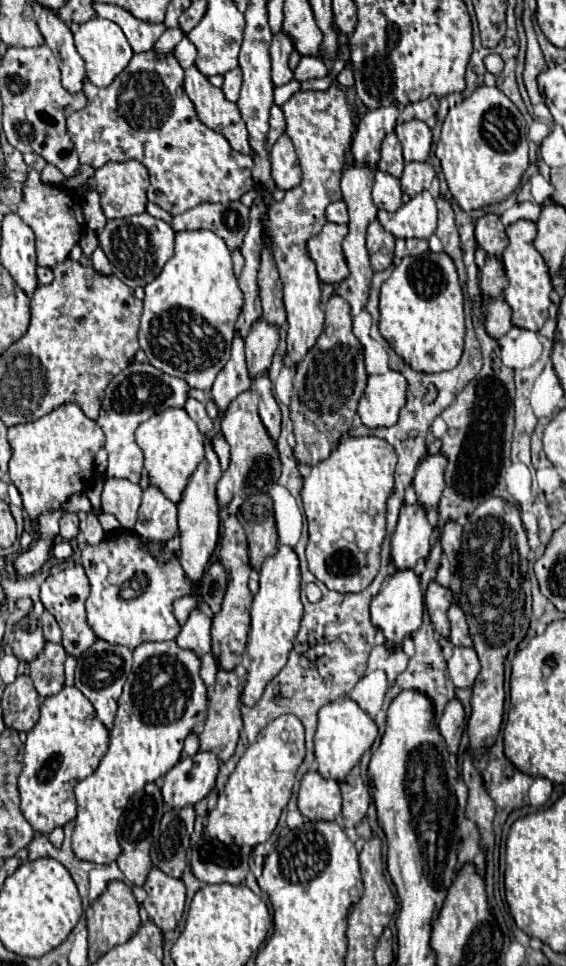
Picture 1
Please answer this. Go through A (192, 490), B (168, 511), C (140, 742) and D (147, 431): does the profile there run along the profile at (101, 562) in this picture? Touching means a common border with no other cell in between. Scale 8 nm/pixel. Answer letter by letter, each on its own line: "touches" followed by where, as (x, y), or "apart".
A: touches (184, 570)
B: touches (147, 538)
C: touches (153, 641)
D: apart

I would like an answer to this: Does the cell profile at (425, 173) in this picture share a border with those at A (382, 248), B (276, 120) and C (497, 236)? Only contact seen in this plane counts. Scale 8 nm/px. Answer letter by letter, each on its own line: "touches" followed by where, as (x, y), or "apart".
A: apart
B: apart
C: apart

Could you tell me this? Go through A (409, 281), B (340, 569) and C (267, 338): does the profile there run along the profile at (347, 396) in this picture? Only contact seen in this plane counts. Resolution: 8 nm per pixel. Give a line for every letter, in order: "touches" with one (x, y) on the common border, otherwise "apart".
A: apart
B: touches (330, 453)
C: apart

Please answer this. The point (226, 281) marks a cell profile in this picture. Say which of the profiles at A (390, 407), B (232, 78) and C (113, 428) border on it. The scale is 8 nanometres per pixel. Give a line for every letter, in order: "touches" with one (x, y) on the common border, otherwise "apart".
A: apart
B: apart
C: touches (170, 375)

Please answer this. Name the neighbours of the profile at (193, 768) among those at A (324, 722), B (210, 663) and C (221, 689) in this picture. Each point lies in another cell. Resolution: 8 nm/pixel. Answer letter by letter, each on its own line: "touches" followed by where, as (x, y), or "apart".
A: apart
B: apart
C: touches (214, 752)

